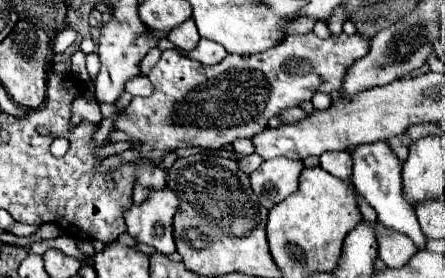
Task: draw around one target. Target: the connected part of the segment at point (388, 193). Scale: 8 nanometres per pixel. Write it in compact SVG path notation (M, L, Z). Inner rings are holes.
M387 142L375 144L361 144L353 154L353 186L357 192L365 196L365 200L375 208L377 220L395 232L403 232L409 236L419 250L425 248L427 238L423 236L413 206L403 196L403 180L401 180L401 166L395 152L389 148Z

